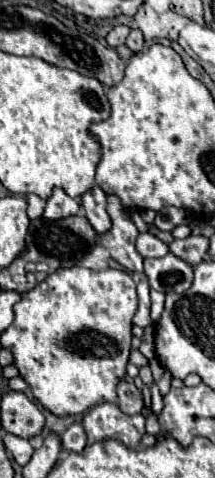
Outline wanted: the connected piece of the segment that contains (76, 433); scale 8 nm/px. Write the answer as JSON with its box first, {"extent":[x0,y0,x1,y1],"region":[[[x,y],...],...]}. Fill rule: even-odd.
{"extent":[61,423,87,451],"region":[[[73,423],[65,435],[61,437],[61,443],[63,443],[63,449],[69,449],[69,451],[83,451],[83,447],[87,445],[87,435],[83,431],[83,425],[81,423]]]}

